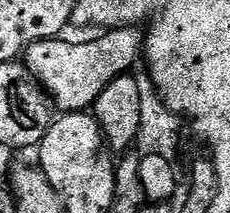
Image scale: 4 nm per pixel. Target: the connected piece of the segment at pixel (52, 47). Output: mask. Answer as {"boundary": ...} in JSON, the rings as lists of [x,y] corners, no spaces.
{"boundary":[[[139,28],[110,29],[93,41],[39,41],[25,49],[22,64],[33,81],[40,86],[49,102],[61,114],[82,113],[93,108],[96,100],[116,77],[131,74],[141,60],[146,37]]]}

